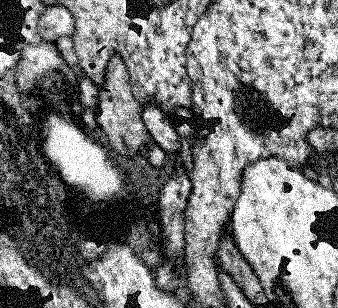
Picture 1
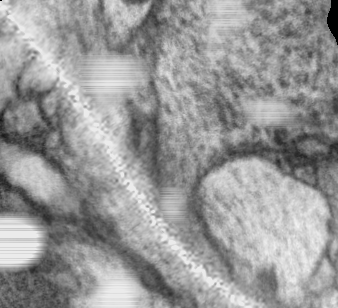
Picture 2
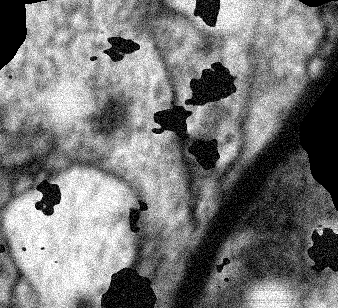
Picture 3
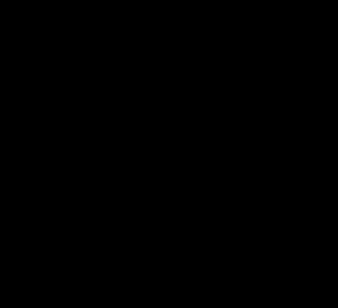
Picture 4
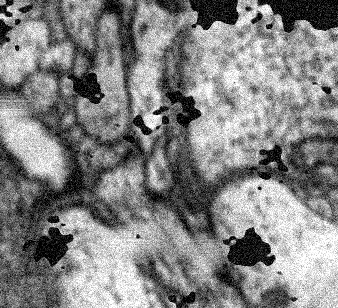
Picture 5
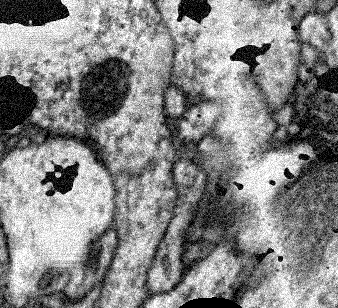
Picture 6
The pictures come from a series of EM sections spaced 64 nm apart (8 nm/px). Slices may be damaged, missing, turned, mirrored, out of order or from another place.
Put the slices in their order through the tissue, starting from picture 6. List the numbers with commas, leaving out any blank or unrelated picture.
6, 1, 3, 2, 5

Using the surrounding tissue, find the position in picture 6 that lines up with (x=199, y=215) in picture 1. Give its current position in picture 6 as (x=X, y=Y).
(x=157, y=201)

